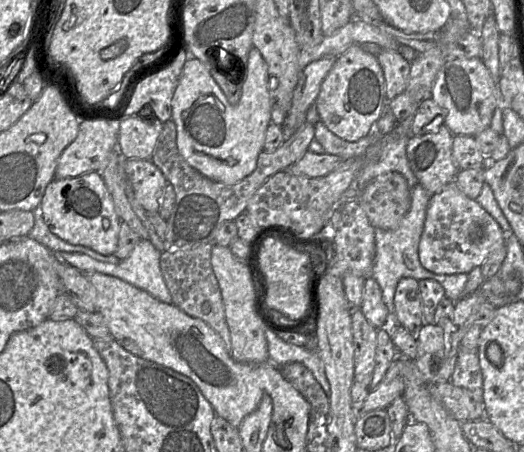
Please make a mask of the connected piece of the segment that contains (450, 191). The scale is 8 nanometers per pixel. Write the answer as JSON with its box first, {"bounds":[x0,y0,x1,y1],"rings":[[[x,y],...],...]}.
{"bounds":[419,181,506,274],"rings":[[[454,181],[447,184],[442,190],[437,193],[431,195],[427,212],[426,212],[426,219],[424,223],[424,229],[420,238],[419,242],[419,261],[421,265],[430,272],[435,274],[458,274],[458,273],[466,273],[468,274],[472,269],[475,267],[480,267],[485,259],[487,258],[488,254],[495,248],[498,247],[500,244],[506,244],[506,235],[501,229],[498,222],[474,199],[467,197],[455,184]]]}

